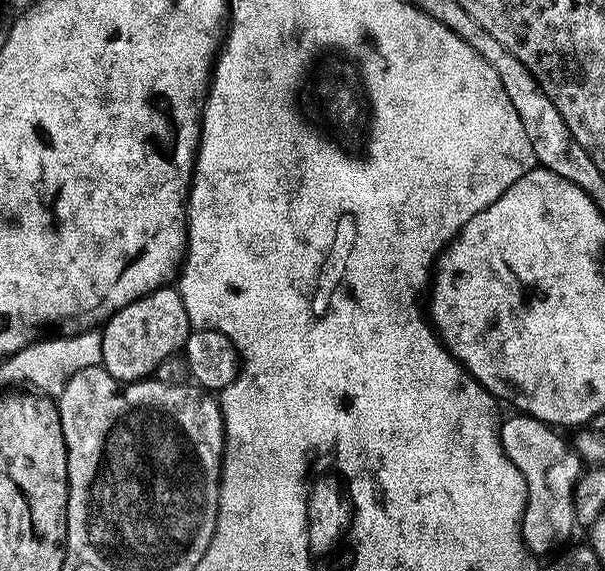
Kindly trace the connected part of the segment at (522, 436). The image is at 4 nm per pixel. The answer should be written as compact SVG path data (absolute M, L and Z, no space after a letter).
M525 412L511 415L511 418L501 419L498 435L508 460L512 460L512 464L520 468L520 476L524 476L526 510L522 513L522 539L531 554L549 555L563 545L561 542L576 527L574 489L584 473L584 463L573 445L569 441L565 442L555 427Z

